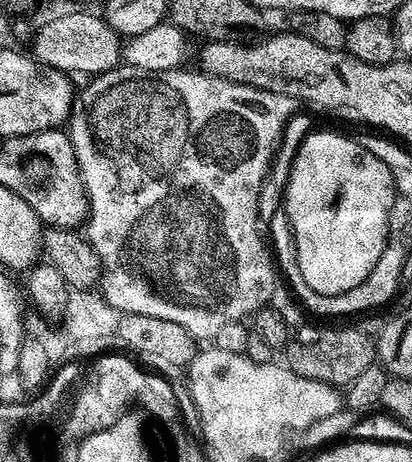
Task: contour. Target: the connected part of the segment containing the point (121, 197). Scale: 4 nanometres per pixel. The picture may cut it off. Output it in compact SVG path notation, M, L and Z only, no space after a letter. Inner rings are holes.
M177 69L175 71L157 71L155 73L144 73L139 77L132 77L136 79L124 79L121 83L112 83L96 100L92 103L92 108L89 109L88 115L80 108L80 105L73 106L70 122L66 127L66 134L72 141L72 148L74 149L74 157L78 161L78 169L80 176L84 182L84 191L88 194L88 206L90 214L86 220L86 238L89 243L95 247L99 255L103 259L102 267L102 299L114 309L123 313L146 313L146 317L163 317L165 321L174 321L178 325L182 325L182 329L186 329L198 341L212 341L218 329L222 329L222 325L227 323L234 323L237 321L244 321L248 318L255 316L256 312L261 307L269 302L268 298L272 295L272 290L276 287L276 279L278 283L278 271L274 266L274 255L270 250L269 244L266 242L265 236L256 228L256 218L260 215L260 186L264 183L264 174L268 171L268 162L272 159L272 150L276 147L276 138L284 131L284 126L288 123L288 118L295 113L296 107L298 108L298 101L289 95L279 95L278 93L270 93L263 91L257 87L250 85L242 85L241 83L231 83L225 79L219 79L213 75L206 75L199 69L193 71L184 71L185 69Z

